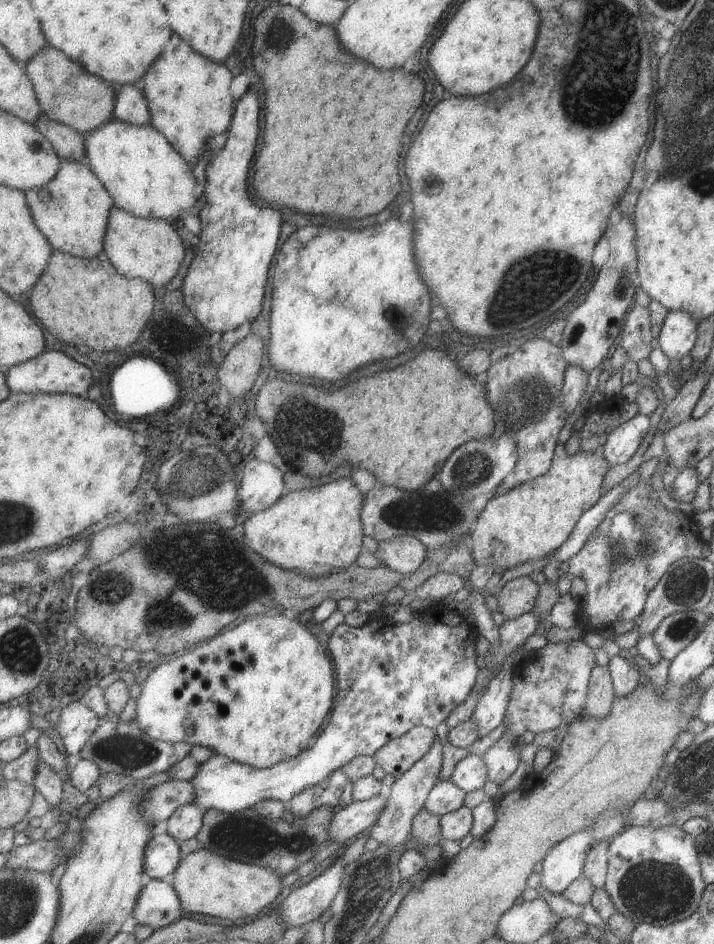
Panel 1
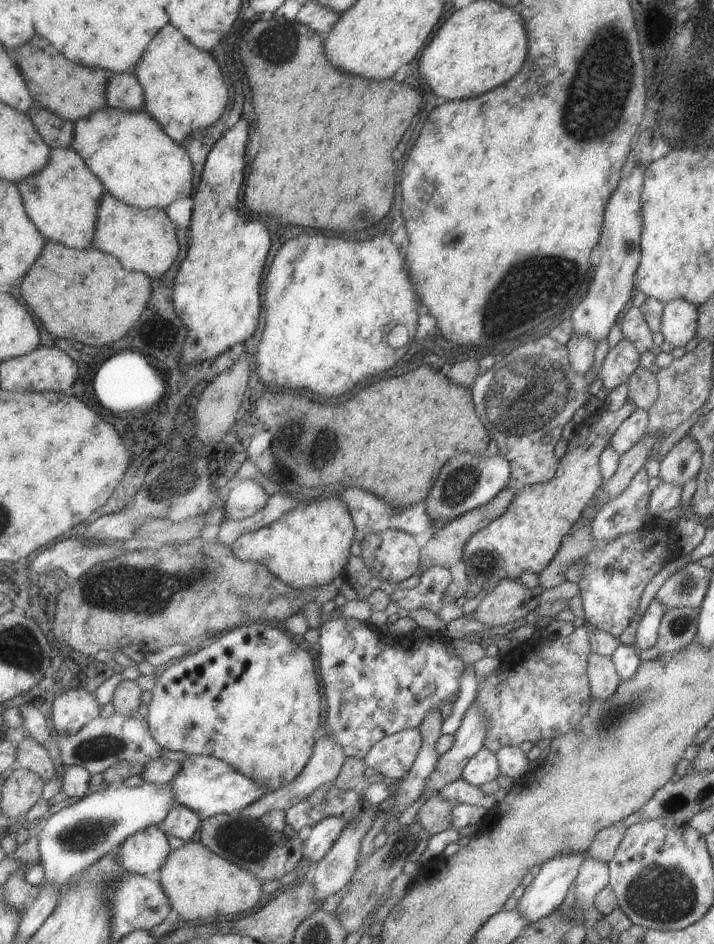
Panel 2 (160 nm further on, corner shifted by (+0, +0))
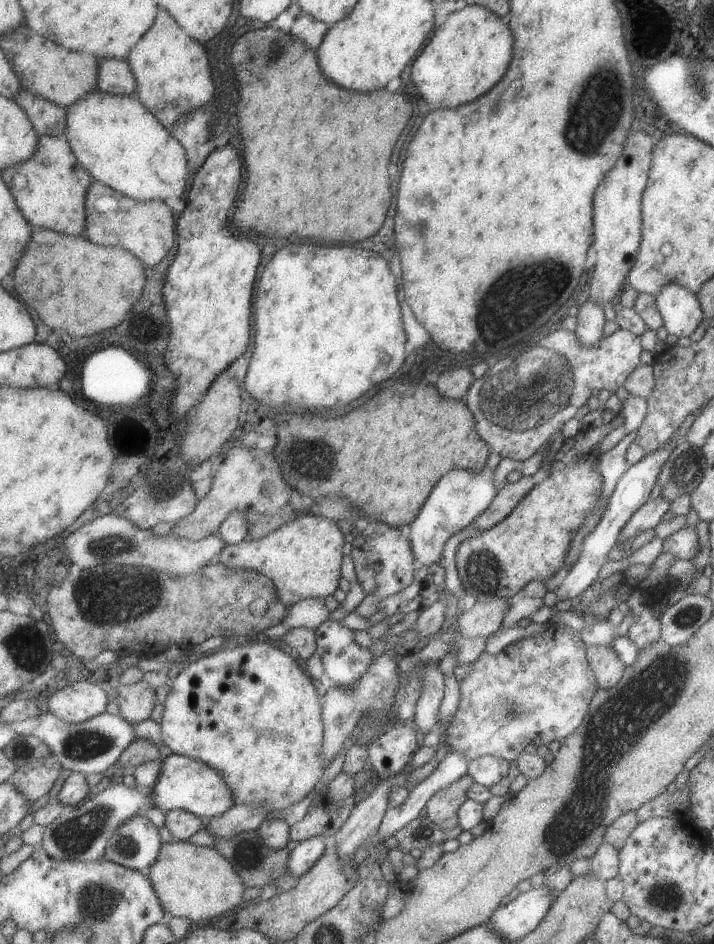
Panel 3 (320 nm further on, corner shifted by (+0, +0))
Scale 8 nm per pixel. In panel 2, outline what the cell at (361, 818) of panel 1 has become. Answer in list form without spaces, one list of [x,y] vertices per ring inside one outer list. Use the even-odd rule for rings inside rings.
[[[327,817],[311,827],[311,831],[302,841],[301,854],[312,865],[317,864],[331,848],[341,829],[346,825],[342,817]]]

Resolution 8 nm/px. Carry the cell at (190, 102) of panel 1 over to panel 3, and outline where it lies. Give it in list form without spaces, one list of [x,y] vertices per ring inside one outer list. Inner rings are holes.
[[[159,8],[159,16],[151,32],[147,32],[139,42],[139,48],[131,52],[129,64],[139,80],[138,98],[170,130],[183,113],[196,111],[215,96],[205,46],[193,40],[165,8]]]

